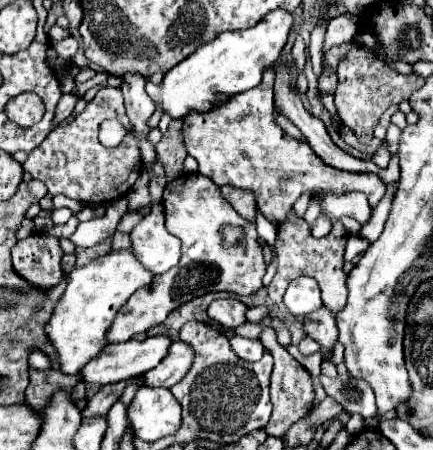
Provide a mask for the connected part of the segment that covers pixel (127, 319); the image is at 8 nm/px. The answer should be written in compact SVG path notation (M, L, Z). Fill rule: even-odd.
M198 172L180 174L166 184L162 208L166 216L166 230L182 242L178 272L164 272L160 276L154 276L148 286L142 286L140 290L136 290L136 294L132 294L132 298L128 298L106 332L108 344L126 342L134 334L148 332L150 328L162 324L172 310L180 308L184 302L190 302L196 296L204 296L208 292L232 292L238 296L248 296L262 288L266 264L262 248L256 242L256 226L234 212L234 208L222 198L220 188L212 180L204 178ZM222 226L240 226L244 230L242 244L224 248L222 238L216 238L216 232Z

